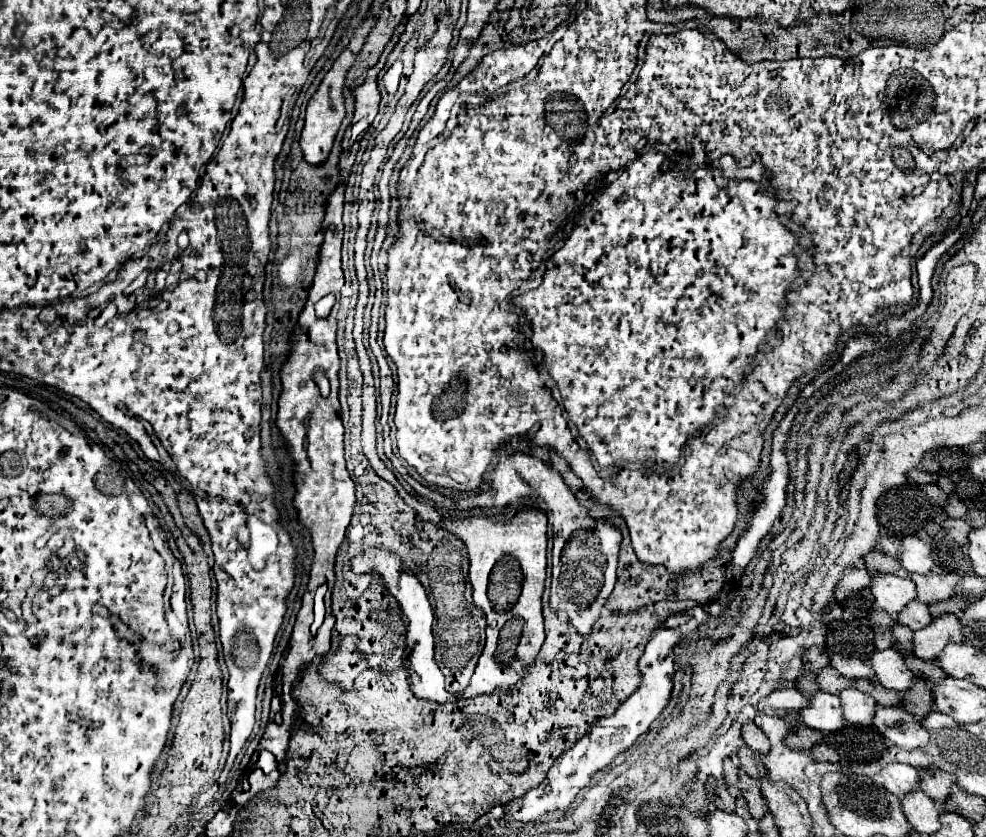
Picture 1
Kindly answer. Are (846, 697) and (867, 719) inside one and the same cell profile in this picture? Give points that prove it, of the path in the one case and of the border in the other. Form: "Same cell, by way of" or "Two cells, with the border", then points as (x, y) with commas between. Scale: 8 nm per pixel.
Same cell, by way of (854, 710)

